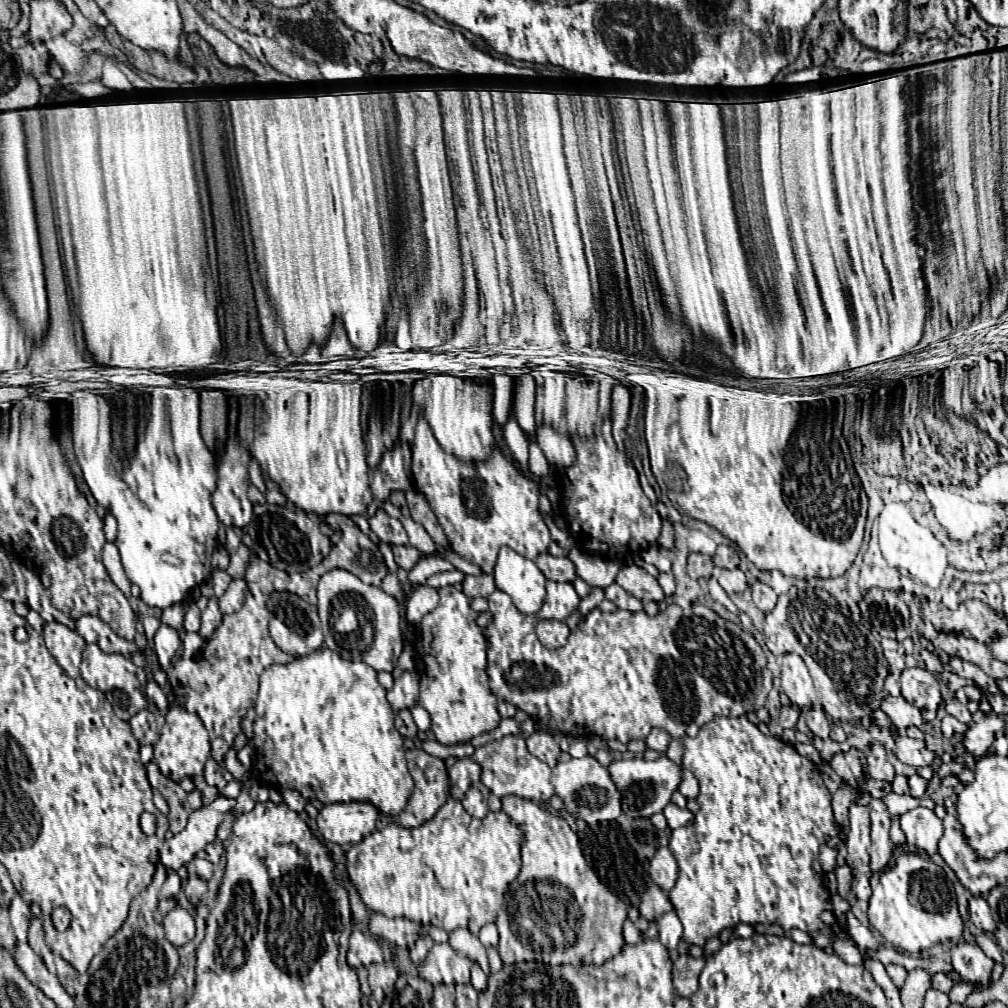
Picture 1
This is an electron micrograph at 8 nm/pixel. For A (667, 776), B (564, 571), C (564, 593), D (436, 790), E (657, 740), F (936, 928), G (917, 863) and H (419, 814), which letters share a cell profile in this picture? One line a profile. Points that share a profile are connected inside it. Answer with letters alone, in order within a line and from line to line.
A
B
C
D H
E
F G

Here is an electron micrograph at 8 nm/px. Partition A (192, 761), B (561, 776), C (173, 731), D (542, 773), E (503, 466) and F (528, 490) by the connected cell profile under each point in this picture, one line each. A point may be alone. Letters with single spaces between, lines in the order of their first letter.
A C
B
D
E F

